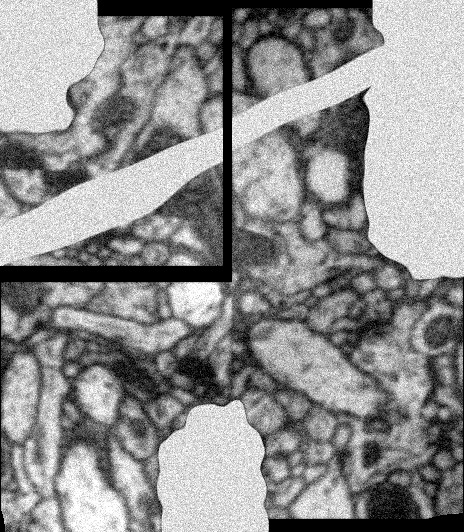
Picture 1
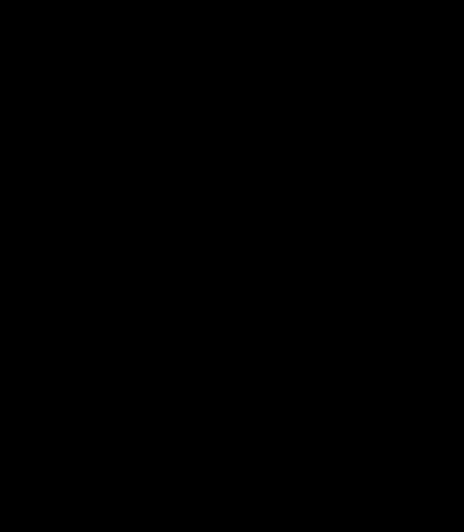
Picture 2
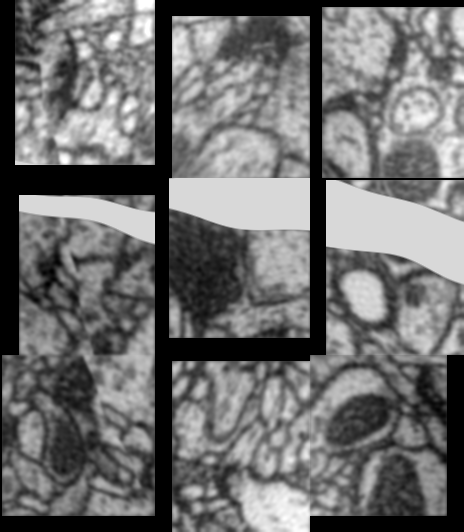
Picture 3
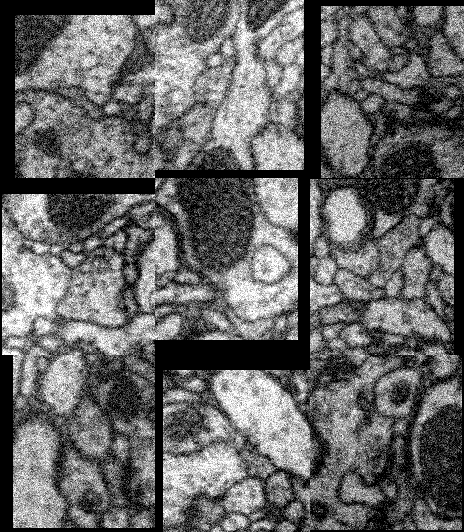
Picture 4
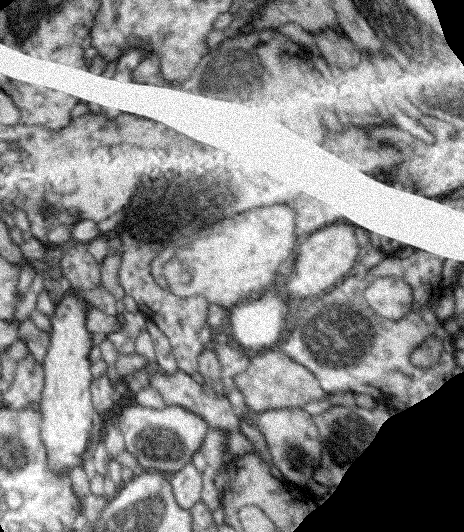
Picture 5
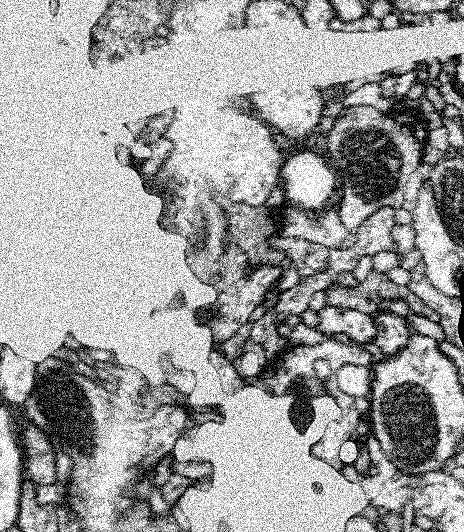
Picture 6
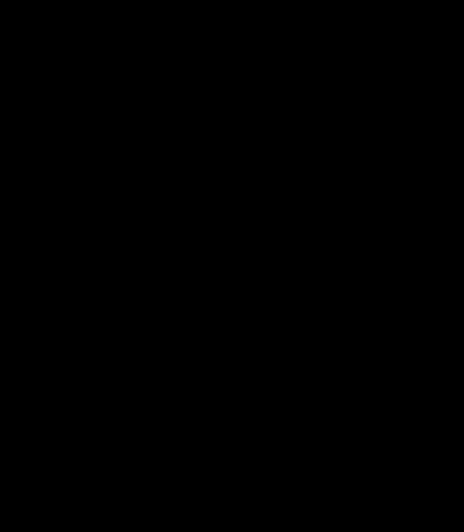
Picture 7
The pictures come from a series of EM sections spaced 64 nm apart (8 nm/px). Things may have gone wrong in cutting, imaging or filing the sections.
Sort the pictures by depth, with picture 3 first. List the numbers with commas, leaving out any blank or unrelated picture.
3, 5, 1, 4, 6

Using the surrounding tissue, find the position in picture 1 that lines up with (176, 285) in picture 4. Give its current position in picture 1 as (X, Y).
(223, 313)

